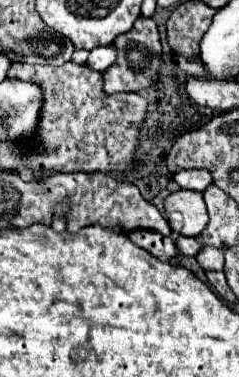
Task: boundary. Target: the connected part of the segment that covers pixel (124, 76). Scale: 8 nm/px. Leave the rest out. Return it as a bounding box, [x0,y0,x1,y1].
[102,16,162,92]

